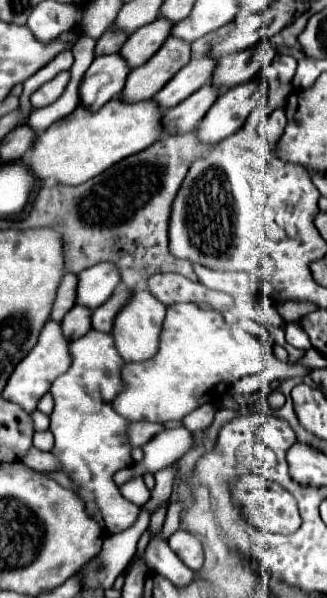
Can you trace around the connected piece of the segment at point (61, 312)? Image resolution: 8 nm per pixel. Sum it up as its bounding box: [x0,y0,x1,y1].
[50,274,78,320]

